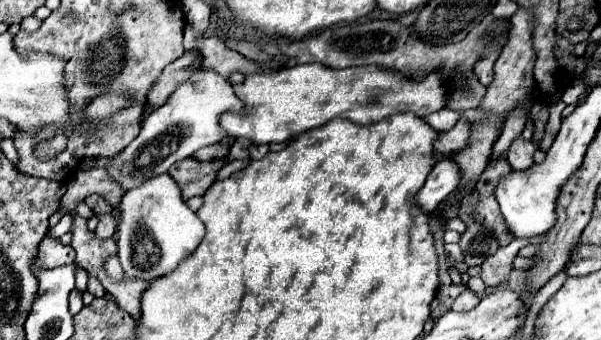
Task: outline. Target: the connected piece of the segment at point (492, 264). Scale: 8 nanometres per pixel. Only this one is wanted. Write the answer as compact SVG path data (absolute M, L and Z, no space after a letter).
M541 235L532 239L516 239L512 240L512 243L508 243L506 247L500 247L492 257L488 257L484 263L482 263L482 281L488 285L488 287L498 287L502 285L510 271L512 271L512 263L514 263L514 257L518 255L518 251L530 244L539 244L545 239L545 235Z

